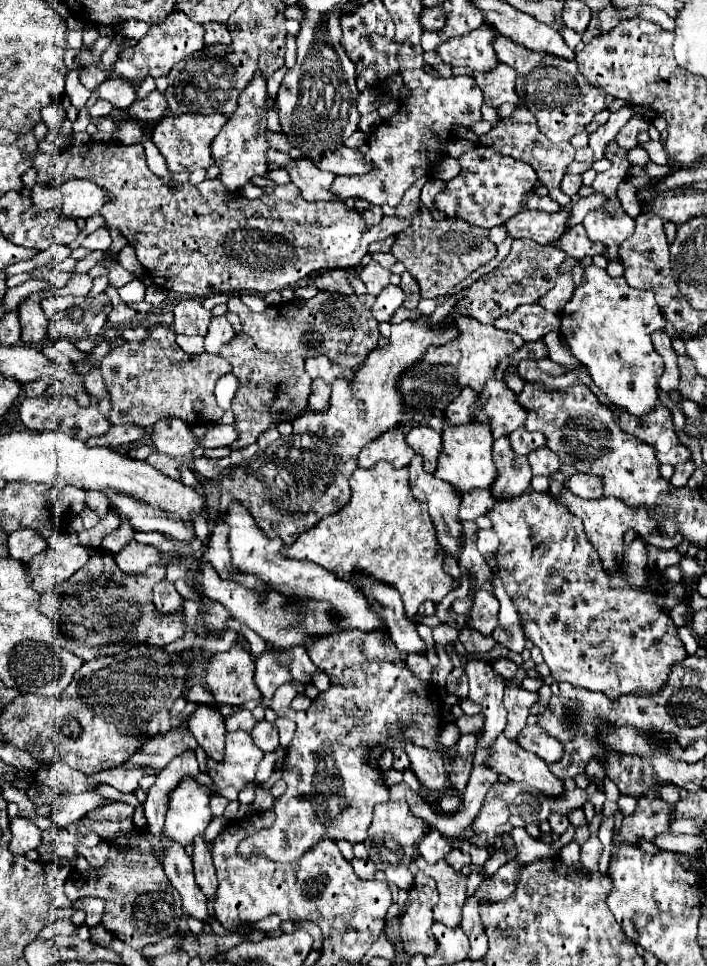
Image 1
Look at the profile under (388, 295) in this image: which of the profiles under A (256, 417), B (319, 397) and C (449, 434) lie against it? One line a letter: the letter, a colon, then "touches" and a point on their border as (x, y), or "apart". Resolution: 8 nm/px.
A: touches (370, 311)
B: apart
C: apart

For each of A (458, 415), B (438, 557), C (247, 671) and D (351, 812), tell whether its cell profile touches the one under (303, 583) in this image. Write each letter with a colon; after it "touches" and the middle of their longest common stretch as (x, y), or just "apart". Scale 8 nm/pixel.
A: apart
B: touches (312, 562)
C: apart
D: touches (364, 631)

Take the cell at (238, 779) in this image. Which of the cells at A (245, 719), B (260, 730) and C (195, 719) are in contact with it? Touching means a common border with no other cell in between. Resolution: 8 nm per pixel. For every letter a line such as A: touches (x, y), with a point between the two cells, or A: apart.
A: touches (240, 730)
B: touches (256, 744)
C: touches (223, 751)

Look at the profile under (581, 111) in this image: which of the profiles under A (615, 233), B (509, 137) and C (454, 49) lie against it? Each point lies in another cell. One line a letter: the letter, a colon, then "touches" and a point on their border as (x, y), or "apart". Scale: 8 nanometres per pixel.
A: apart
B: touches (537, 126)
C: touches (493, 48)

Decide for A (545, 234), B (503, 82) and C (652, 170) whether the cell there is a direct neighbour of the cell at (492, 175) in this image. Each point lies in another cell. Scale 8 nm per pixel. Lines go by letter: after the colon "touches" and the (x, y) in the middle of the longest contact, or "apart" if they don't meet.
A: touches (512, 215)
B: apart
C: apart

